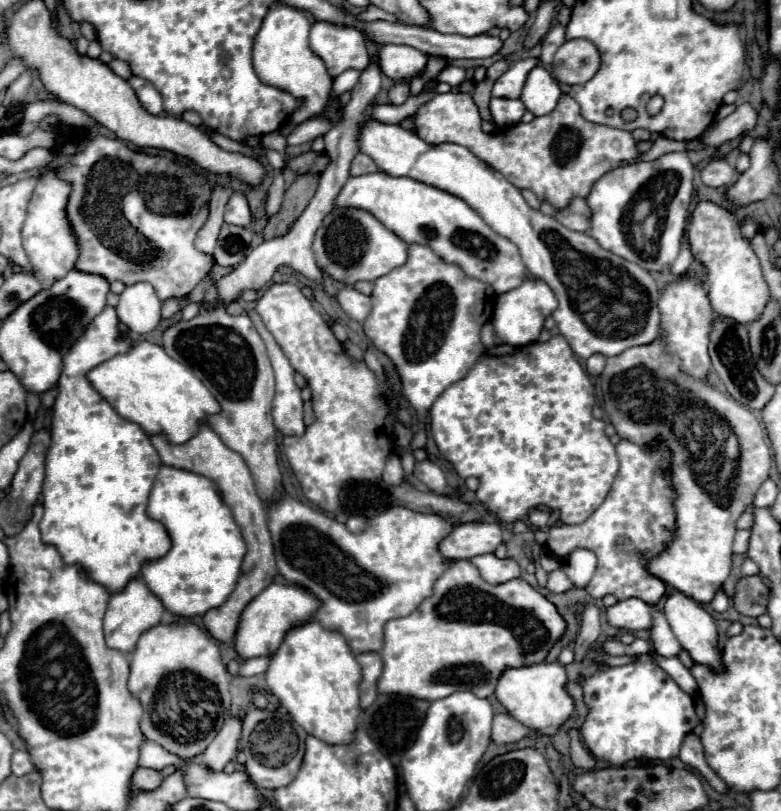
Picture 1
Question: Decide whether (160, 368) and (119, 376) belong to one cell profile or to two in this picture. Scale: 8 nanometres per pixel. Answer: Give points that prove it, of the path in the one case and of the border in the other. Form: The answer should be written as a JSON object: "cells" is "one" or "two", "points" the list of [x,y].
{"cells":"one","points":[[139,370]]}

